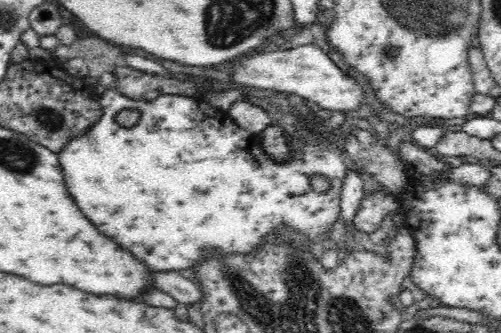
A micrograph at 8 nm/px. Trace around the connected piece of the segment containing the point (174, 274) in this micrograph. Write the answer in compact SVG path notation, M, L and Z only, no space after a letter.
M152 271L152 286L160 292L169 294L182 304L199 304L202 302L200 287L188 278L182 277L177 271Z

